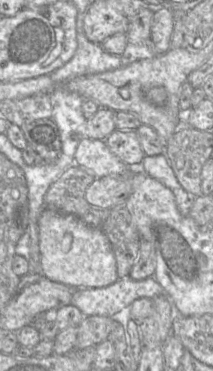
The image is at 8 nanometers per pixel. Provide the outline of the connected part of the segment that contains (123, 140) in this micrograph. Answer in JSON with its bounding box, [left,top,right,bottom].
[105,129,145,169]

